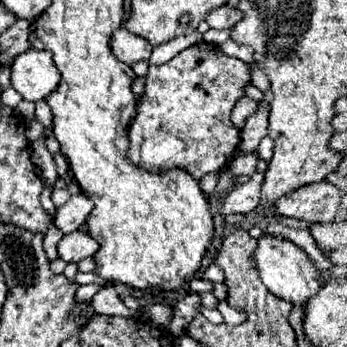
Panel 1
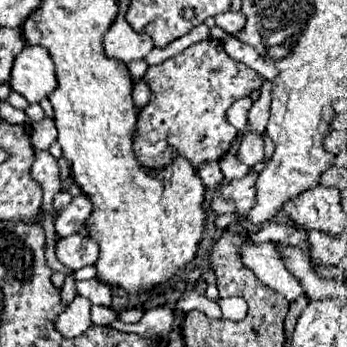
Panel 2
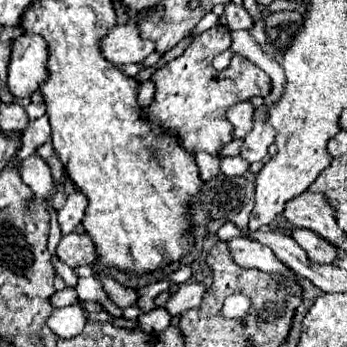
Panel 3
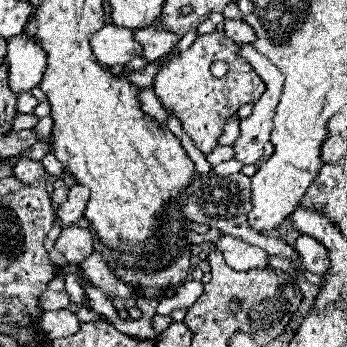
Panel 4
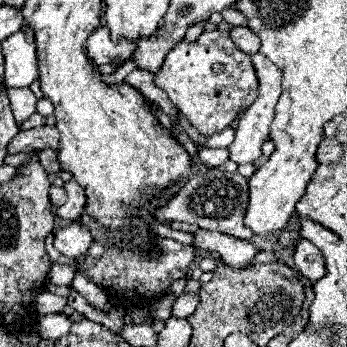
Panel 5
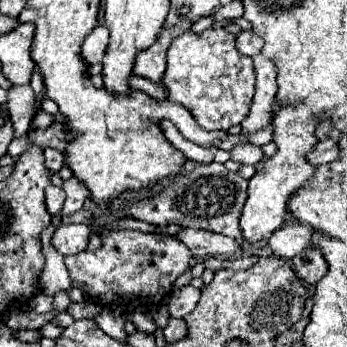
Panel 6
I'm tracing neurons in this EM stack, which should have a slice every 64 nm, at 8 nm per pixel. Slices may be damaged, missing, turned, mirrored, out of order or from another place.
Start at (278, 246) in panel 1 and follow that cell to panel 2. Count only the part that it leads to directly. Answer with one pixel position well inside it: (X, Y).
(266, 261)

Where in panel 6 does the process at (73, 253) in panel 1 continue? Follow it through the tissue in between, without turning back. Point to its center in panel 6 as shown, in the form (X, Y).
(70, 239)

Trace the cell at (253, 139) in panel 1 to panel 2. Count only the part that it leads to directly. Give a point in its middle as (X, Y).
(259, 113)

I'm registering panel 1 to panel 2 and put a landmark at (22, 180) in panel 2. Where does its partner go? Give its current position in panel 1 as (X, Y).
(19, 176)

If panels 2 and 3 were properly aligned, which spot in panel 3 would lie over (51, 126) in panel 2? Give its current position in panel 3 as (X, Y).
(46, 125)

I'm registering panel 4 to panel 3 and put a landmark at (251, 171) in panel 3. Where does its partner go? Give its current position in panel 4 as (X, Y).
(249, 174)

